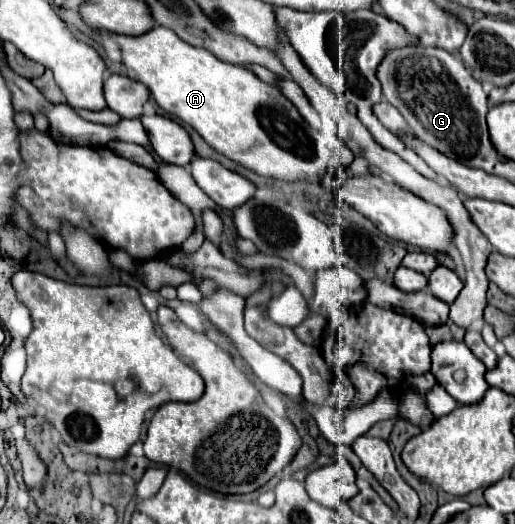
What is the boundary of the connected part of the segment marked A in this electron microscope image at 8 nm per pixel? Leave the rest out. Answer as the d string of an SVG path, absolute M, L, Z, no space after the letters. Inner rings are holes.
M155 26L153 30L141 36L123 36L123 34L109 34L109 36L121 48L123 64L131 80L145 84L151 90L155 102L165 112L193 126L209 146L213 146L217 152L225 154L227 158L243 164L245 168L277 180L313 182L313 180L323 180L331 168L339 168L339 164L353 162L353 152L339 138L325 136L319 130L311 128L301 118L293 102L285 98L277 86L265 84L251 70L243 66L235 66L231 62L223 62L209 50L195 48L183 42L181 38L177 38L177 34L173 34L173 30L165 26Z

